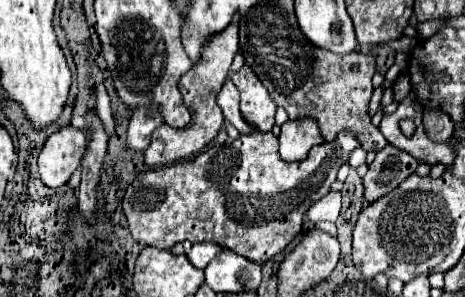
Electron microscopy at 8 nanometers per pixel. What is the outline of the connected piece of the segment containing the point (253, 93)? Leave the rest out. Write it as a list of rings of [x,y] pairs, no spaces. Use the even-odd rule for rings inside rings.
[[[243,65],[237,73],[231,73],[231,81],[241,93],[241,113],[259,131],[271,131],[275,125],[277,105],[269,97],[269,91],[261,85],[253,69]]]

